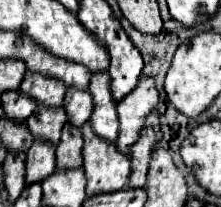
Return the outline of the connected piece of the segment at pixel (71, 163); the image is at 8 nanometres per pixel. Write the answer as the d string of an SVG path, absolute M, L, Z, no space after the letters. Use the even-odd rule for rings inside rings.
M67 123L57 145L57 169L79 169L83 165L81 149L83 149L81 129Z

